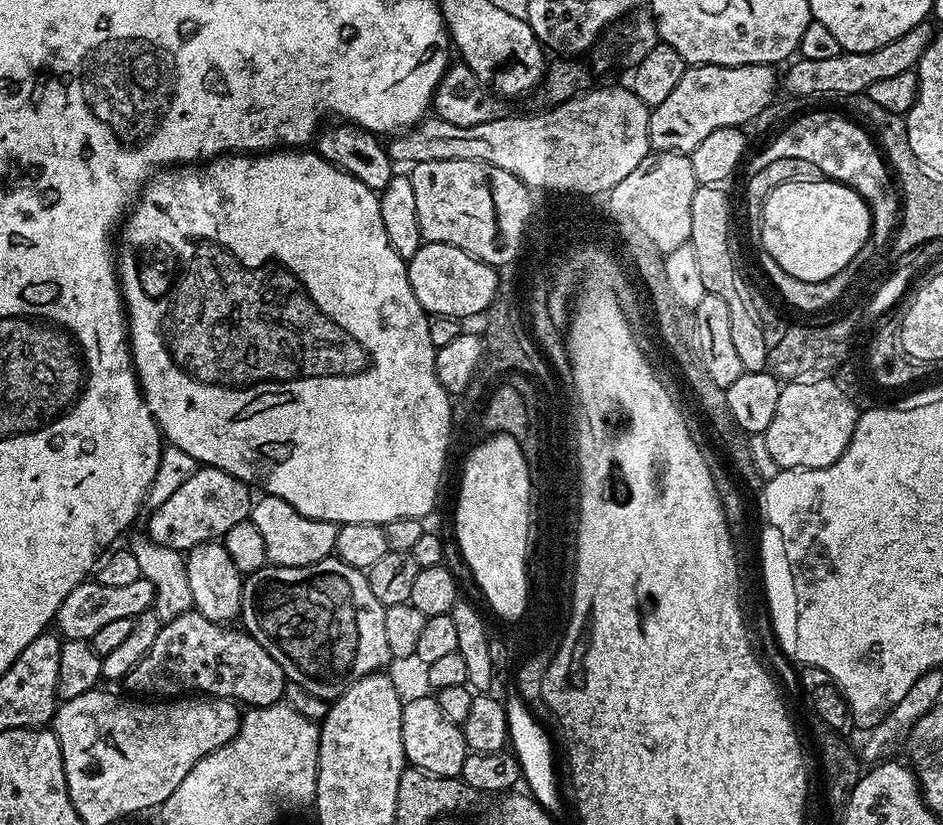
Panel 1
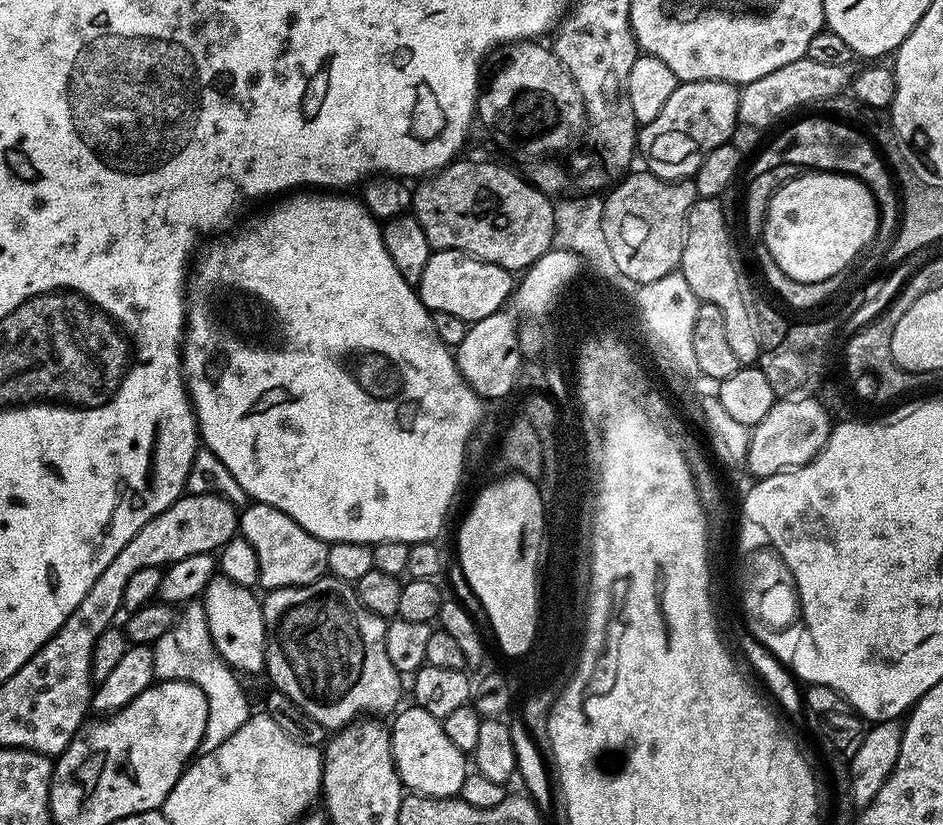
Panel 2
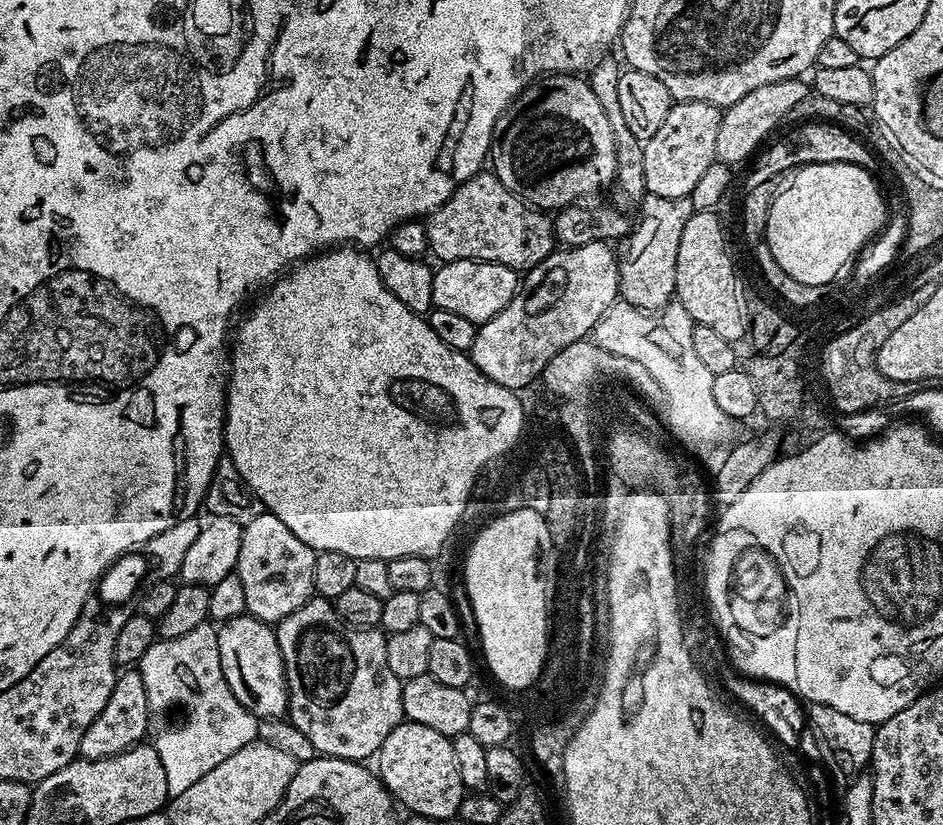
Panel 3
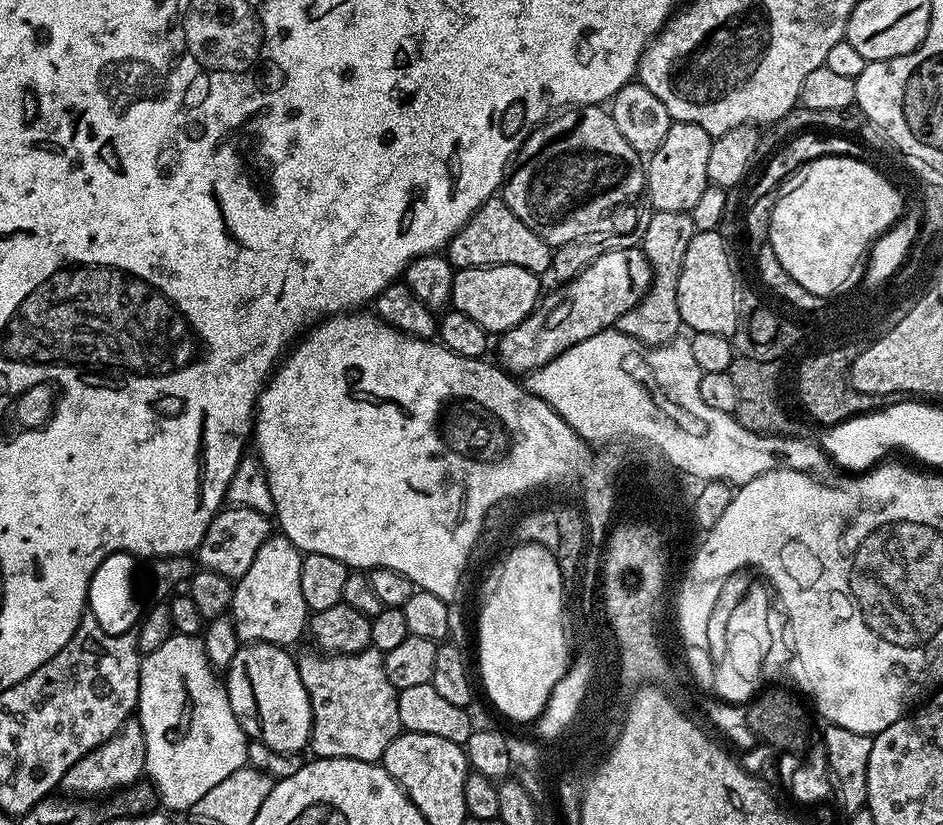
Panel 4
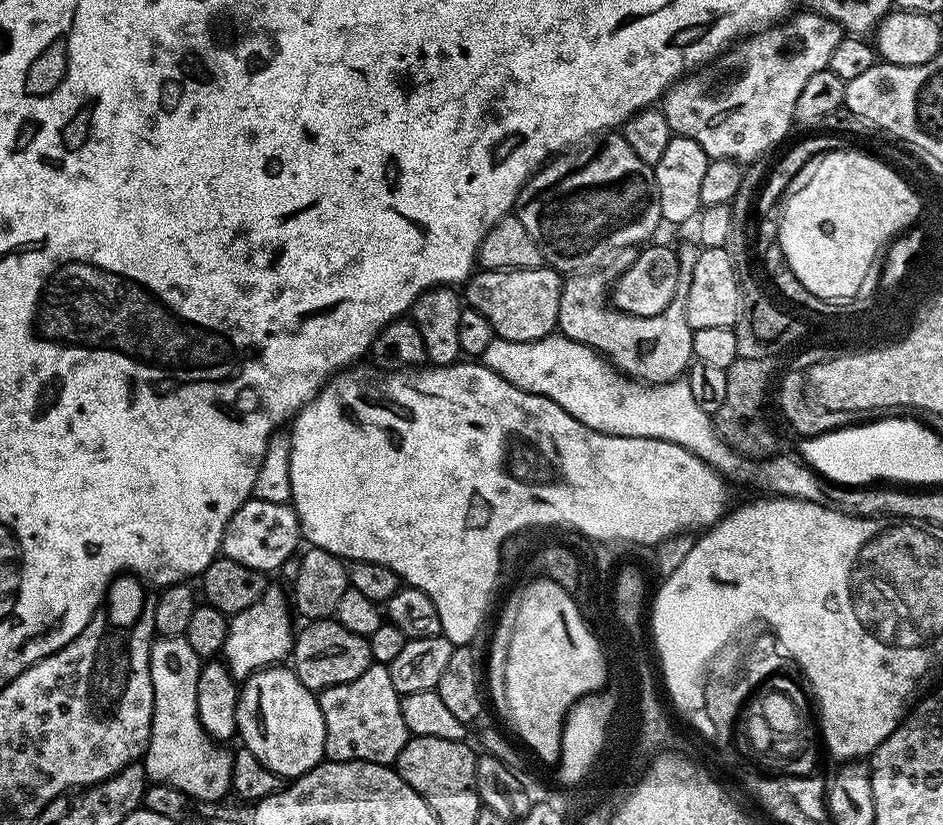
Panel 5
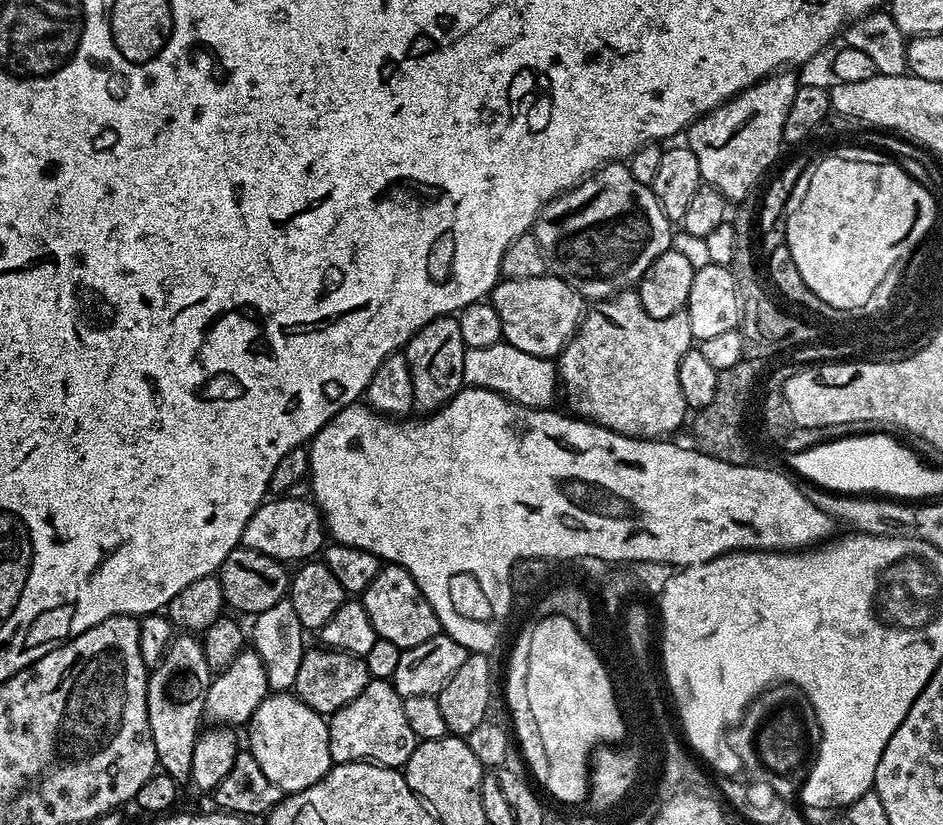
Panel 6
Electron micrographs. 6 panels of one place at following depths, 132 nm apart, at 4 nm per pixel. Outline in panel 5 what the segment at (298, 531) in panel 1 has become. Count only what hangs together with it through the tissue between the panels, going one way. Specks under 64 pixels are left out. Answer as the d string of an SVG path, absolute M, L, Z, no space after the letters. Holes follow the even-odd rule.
M268 586L265 587L262 598L254 602L254 606L229 619L222 663L237 682L243 682L258 670L279 665L291 657L294 639L292 616L294 617L294 612L290 607L289 593L285 589L283 592L280 588Z

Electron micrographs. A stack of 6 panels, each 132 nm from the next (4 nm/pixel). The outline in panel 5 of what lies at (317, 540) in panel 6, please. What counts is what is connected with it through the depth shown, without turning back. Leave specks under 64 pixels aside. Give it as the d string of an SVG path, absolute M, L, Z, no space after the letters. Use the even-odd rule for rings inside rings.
M254 496L239 507L228 520L221 553L248 569L270 574L270 571L277 571L286 558L297 553L298 544L301 545L301 542L300 520L289 503L266 502Z

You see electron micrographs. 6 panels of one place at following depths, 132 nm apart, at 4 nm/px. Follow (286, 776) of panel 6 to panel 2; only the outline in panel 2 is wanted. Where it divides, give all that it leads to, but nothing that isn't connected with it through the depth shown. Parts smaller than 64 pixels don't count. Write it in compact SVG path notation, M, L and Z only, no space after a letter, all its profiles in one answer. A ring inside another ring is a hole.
M216 574L204 588L202 603L206 610L206 622L210 626L210 638L218 650L218 654L228 663L229 668L245 677L255 672L263 673L264 647L266 642L266 626L262 618L261 597L251 588L242 588L230 582L226 577Z

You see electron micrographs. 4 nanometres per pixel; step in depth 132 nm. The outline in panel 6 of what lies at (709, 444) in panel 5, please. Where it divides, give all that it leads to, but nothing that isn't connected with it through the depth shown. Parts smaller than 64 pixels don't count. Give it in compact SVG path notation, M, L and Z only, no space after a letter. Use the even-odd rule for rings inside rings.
M501 342L494 346L467 349L464 383L474 388L494 390L527 408L548 408L551 400L558 396L558 368L552 360L543 360L534 354L526 354L526 350Z

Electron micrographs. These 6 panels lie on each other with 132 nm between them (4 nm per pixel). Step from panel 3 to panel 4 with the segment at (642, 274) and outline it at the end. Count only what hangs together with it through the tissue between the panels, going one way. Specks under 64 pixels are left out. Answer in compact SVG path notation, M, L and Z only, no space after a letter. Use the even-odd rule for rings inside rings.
M653 211L651 215L644 228L642 251L652 267L652 287L644 299L622 314L618 328L643 344L659 346L677 339L679 332L676 331L682 328L678 314L678 274L682 274L682 258L686 258L686 246L690 246L696 227L691 215L686 212Z

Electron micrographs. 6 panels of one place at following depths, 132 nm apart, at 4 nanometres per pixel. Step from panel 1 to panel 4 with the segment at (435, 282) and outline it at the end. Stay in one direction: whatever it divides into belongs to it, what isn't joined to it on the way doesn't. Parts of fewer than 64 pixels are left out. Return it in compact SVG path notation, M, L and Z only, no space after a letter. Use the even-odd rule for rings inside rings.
M491 264L489 268L461 268L452 274L451 307L474 318L490 334L503 334L522 322L542 299L541 277L522 266Z

